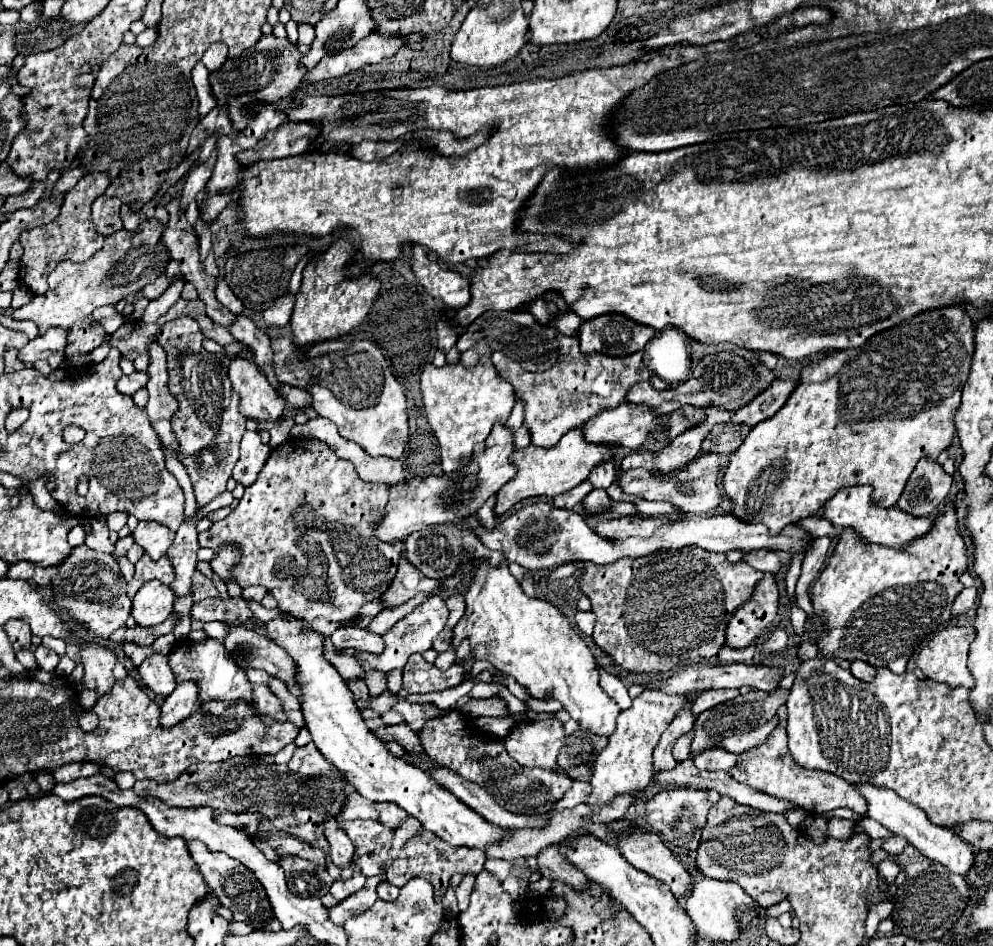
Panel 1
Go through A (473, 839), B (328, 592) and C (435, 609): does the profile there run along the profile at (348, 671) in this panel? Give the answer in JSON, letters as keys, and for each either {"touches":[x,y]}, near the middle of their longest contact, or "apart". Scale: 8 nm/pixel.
{"A":{"touches":[333,666]},"B":"apart","C":{"touches":[356,660]}}

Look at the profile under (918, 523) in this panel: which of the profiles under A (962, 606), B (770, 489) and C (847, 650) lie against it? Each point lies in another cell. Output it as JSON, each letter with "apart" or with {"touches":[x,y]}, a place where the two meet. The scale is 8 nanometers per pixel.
{"A":"apart","B":{"touches":[857,485]},"C":{"touches":[885,545]}}

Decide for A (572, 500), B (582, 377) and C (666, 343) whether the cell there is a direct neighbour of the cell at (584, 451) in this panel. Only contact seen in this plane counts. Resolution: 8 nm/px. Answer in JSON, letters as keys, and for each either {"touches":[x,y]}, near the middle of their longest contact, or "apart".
{"A":{"touches":[569,489]},"B":{"touches":[557,441]},"C":"apart"}

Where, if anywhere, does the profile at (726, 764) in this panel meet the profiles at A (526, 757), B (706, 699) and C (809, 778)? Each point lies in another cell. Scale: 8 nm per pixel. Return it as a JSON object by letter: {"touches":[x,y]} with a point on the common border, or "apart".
{"A":"apart","B":"apart","C":{"touches":[736,762]}}

